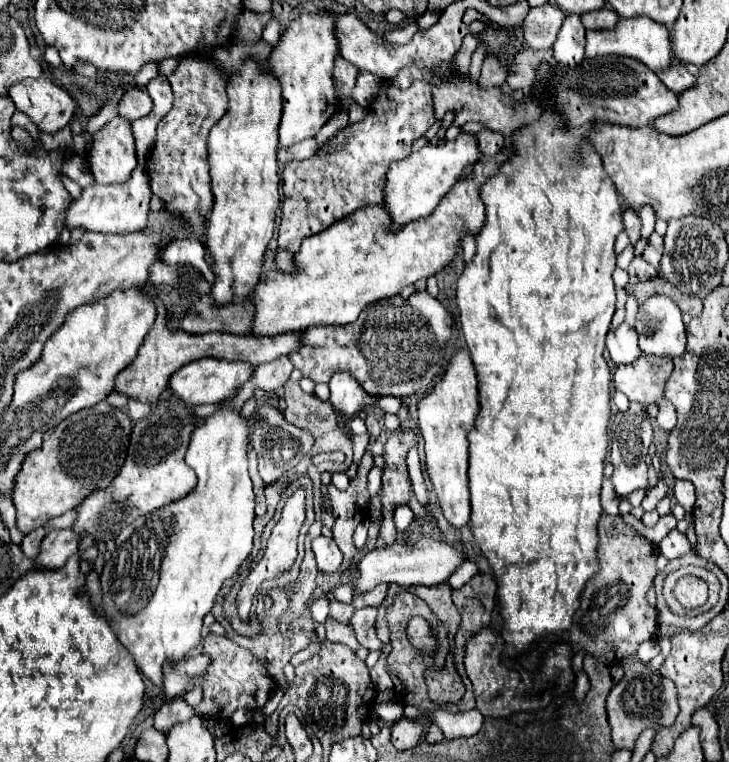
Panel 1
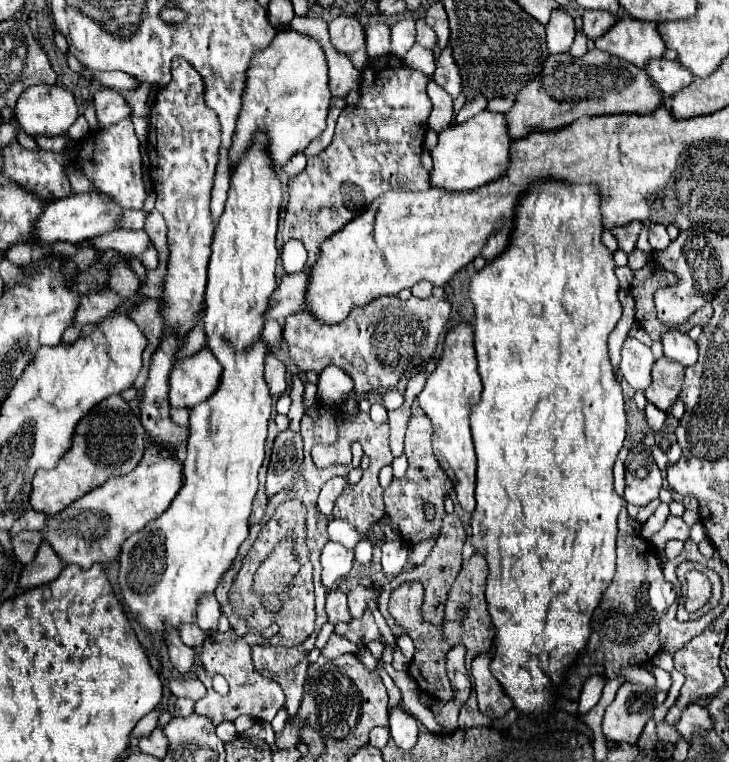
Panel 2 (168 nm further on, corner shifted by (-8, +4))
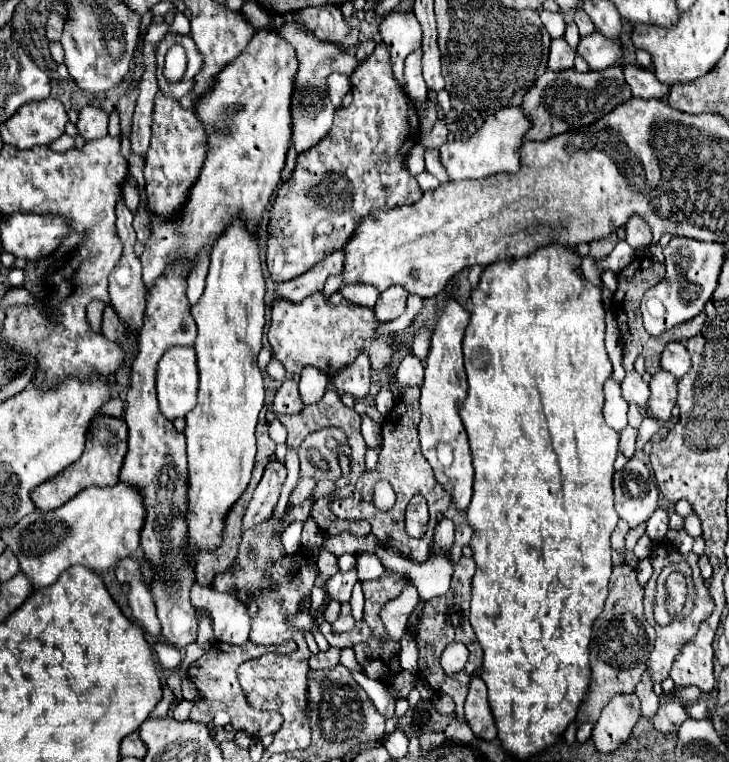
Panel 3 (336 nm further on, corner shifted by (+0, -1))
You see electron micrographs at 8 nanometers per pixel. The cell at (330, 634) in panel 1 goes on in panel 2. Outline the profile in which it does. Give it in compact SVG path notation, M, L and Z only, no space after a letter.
M332 632L330 638L328 638L328 642L326 642L326 646L322 648L322 656L336 658L336 656L340 656L344 652L352 652L354 654L356 650L358 650L358 646L354 642L346 640L346 636L338 636L336 632Z

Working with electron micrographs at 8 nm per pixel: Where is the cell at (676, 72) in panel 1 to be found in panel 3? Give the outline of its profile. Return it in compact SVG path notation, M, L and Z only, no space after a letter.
M624 65L624 79L630 85L632 97L662 99L670 91L670 87L660 83L652 71L642 69L638 65Z

